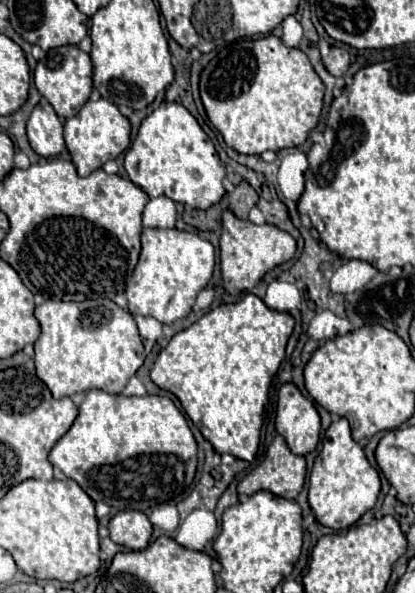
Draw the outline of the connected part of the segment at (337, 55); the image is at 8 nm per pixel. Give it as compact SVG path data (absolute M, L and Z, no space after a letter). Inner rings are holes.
M331 47L329 55L323 57L323 63L325 63L325 69L335 75L335 77L343 77L349 69L349 53L341 47Z

